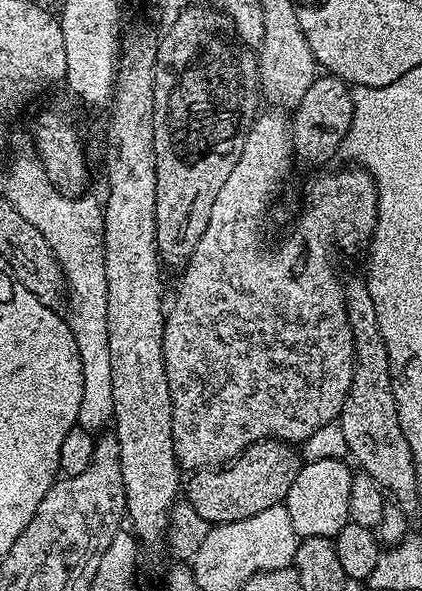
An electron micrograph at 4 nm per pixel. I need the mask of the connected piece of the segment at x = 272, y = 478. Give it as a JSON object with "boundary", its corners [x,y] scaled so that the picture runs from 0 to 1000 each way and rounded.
{"boundary":[[[611,746],[540,787],[453,799],[450,816],[436,821],[436,844],[464,858],[474,878],[507,888],[588,878],[588,871],[666,854],[720,785],[720,773],[697,760],[704,758],[682,746]]]}

